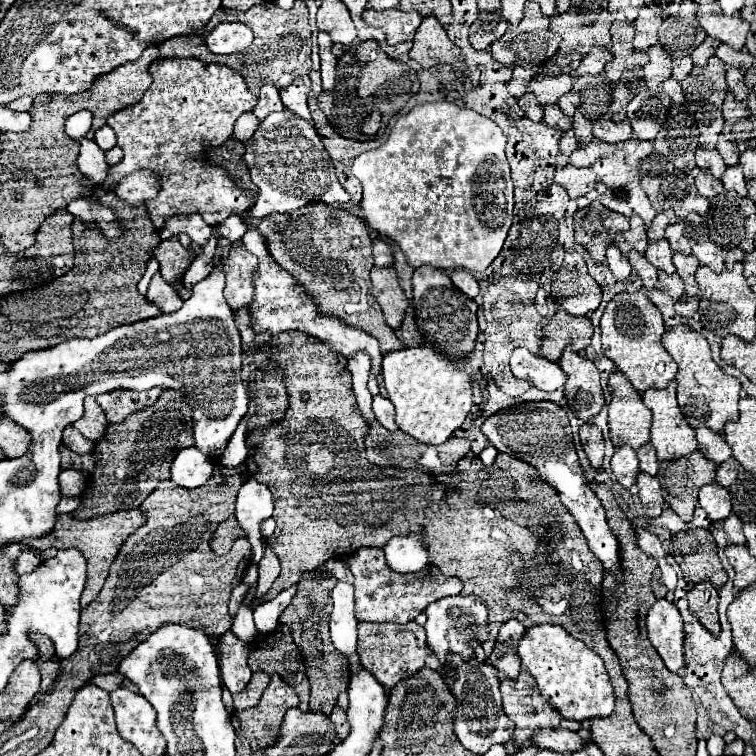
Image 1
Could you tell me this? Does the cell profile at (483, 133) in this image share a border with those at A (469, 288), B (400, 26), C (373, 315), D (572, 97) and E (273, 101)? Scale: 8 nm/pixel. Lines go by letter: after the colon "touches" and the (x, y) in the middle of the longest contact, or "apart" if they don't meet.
A: touches (463, 268)
B: apart
C: touches (364, 222)
D: apart
E: apart

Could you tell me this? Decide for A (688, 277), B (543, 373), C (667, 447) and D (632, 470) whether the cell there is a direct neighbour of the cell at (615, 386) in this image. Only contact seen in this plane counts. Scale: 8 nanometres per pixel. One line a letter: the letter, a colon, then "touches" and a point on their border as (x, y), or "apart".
A: apart
B: apart
C: touches (651, 415)
D: touches (628, 445)

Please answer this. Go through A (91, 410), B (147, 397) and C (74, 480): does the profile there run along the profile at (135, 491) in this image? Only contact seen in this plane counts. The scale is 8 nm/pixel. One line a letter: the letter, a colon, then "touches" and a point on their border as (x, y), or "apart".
A: touches (103, 435)
B: touches (138, 410)
C: touches (85, 488)

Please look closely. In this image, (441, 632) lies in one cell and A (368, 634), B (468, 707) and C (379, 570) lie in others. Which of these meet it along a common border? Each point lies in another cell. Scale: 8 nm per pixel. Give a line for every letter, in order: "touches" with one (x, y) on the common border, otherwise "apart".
A: touches (425, 636)
B: touches (454, 668)
C: touches (440, 599)

